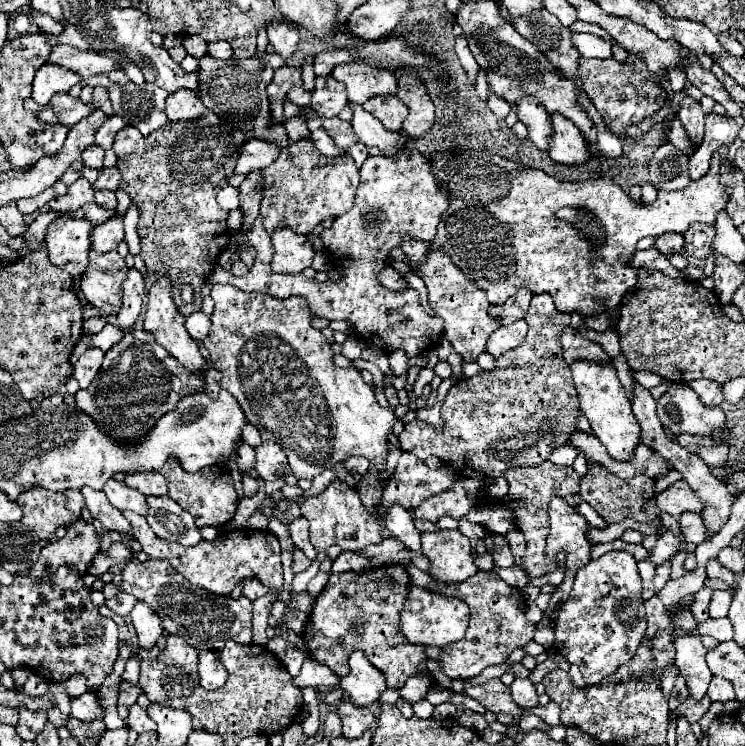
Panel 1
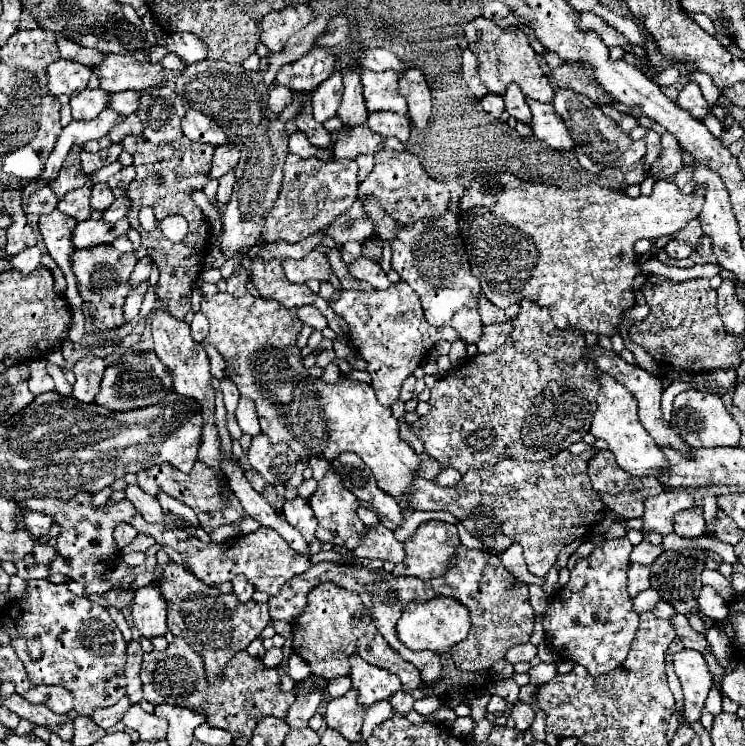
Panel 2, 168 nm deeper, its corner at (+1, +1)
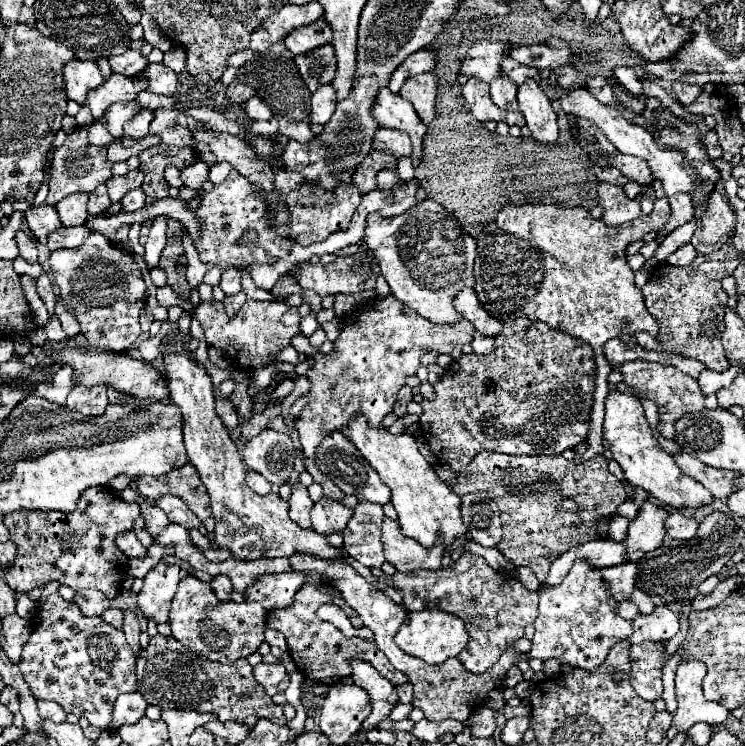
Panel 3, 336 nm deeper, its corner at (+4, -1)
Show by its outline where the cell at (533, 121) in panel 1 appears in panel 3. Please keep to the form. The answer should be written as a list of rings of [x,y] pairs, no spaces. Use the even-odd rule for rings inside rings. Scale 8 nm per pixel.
[[[500,76],[490,82],[490,98],[496,106],[500,106],[504,110],[518,110],[516,90],[518,90],[518,86],[508,76]]]

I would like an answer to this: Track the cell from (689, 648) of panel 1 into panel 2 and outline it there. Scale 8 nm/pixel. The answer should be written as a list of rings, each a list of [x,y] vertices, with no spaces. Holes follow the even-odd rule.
[[[681,650],[675,654],[675,672],[685,694],[683,718],[687,724],[693,724],[701,718],[705,698],[713,686],[713,676],[707,670],[705,658],[695,650]]]

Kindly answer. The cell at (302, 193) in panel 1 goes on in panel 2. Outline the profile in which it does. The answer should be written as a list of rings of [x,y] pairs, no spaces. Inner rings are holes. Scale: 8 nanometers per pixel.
[[[289,154],[283,166],[283,184],[279,198],[265,218],[261,240],[265,242],[301,242],[307,236],[325,230],[337,216],[345,214],[357,200],[357,164],[353,160],[319,162],[317,158],[295,158]]]

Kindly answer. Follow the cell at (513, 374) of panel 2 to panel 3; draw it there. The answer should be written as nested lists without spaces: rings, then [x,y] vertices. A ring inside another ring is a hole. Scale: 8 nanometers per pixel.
[[[518,316],[514,320],[504,320],[504,328],[502,332],[496,336],[496,348],[494,352],[482,356],[482,354],[462,354],[458,360],[454,360],[442,374],[442,378],[434,384],[434,398],[432,400],[422,400],[422,416],[420,416],[420,428],[422,432],[426,432],[426,442],[430,446],[430,450],[434,452],[434,456],[450,466],[456,474],[464,472],[466,466],[470,464],[470,460],[482,452],[502,452],[502,454],[528,454],[528,456],[560,456],[564,450],[568,448],[576,448],[576,444],[584,442],[588,438],[588,428],[590,428],[590,416],[592,416],[592,404],[594,404],[594,388],[596,388],[596,362],[594,362],[594,352],[588,344],[584,344],[582,340],[572,338],[570,334],[564,334],[560,330],[548,328],[548,324],[538,322],[532,324],[528,318]]]

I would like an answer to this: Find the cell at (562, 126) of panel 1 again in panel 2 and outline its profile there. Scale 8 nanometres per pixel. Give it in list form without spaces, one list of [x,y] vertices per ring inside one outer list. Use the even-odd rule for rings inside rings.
[[[531,98],[527,100],[527,104],[533,114],[533,118],[531,118],[533,134],[555,150],[573,150],[573,140],[567,132],[567,126],[555,112],[553,104],[543,104],[543,102],[531,100]]]

